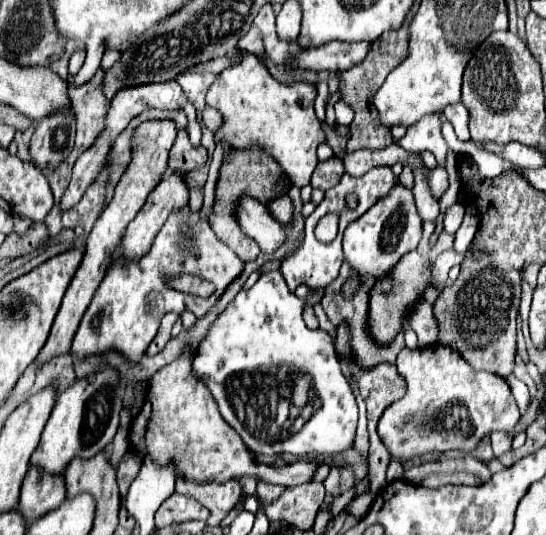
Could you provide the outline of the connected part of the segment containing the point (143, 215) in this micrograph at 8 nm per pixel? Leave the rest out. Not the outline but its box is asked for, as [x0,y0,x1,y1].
[120,175,188,261]

